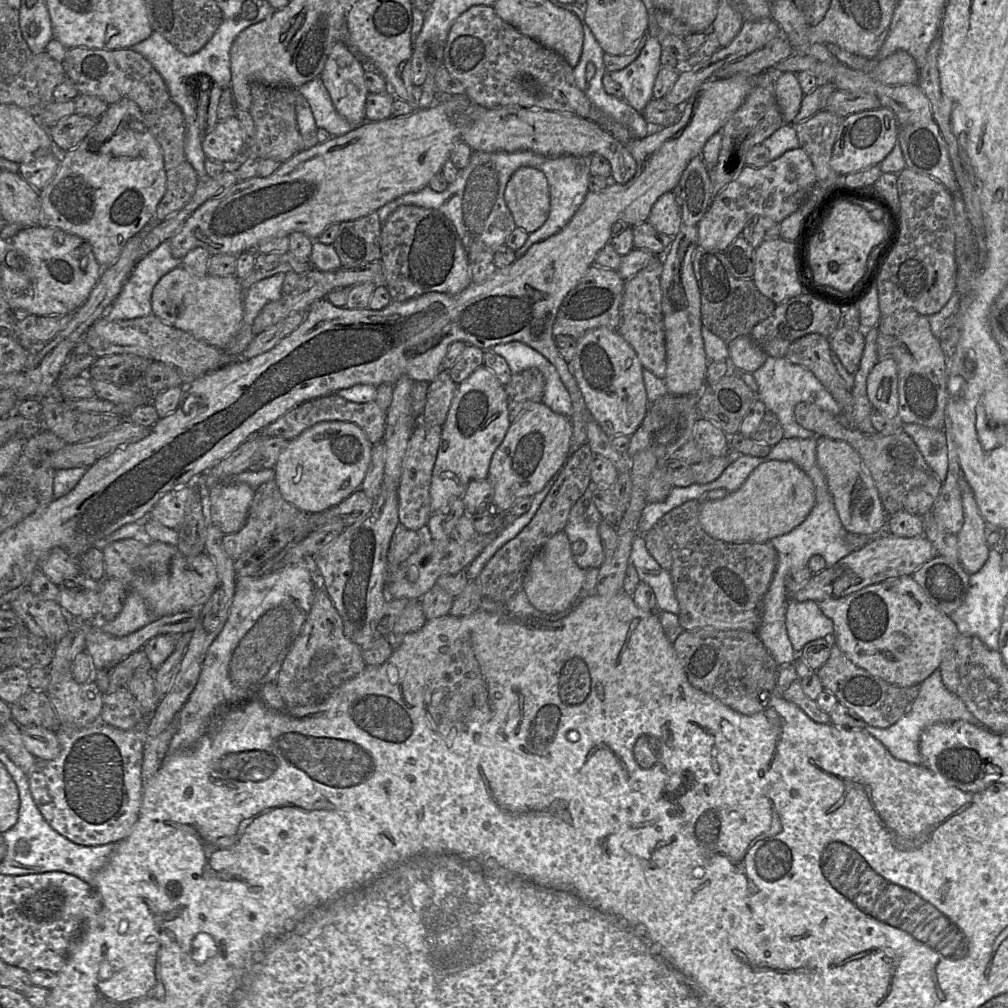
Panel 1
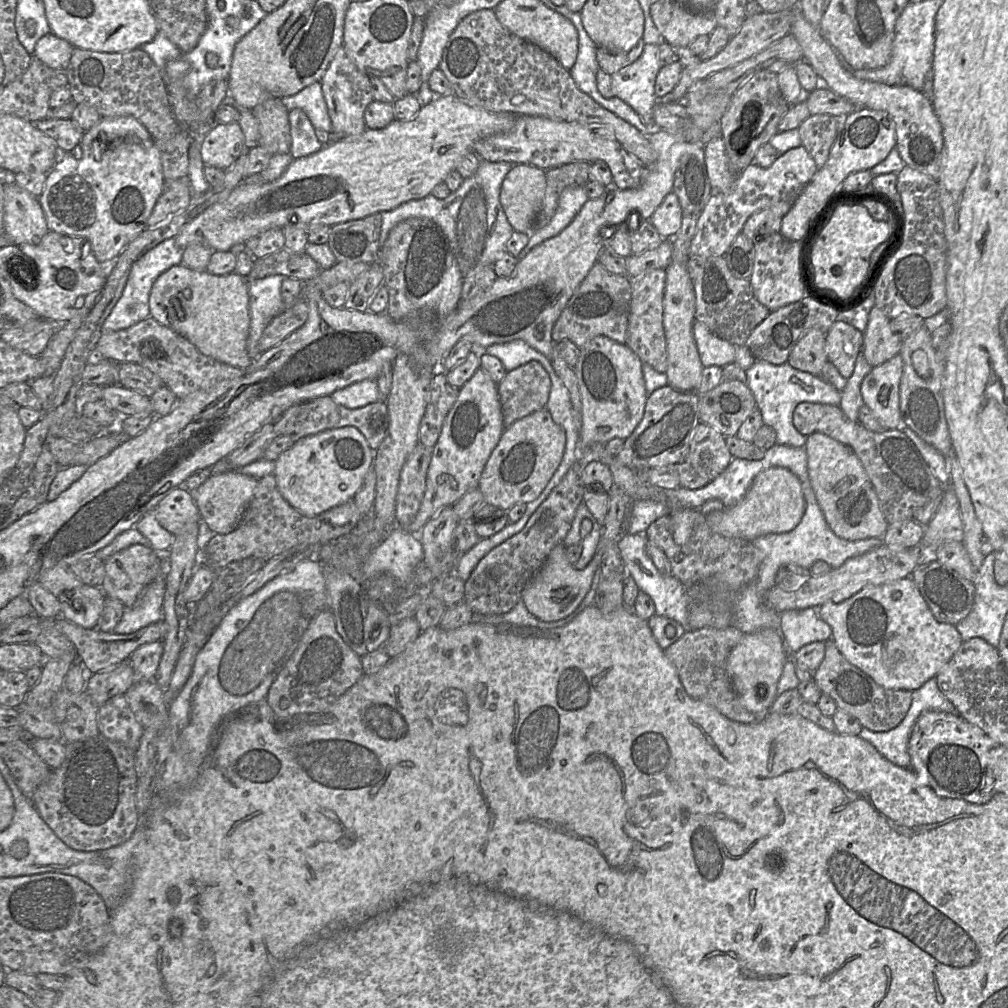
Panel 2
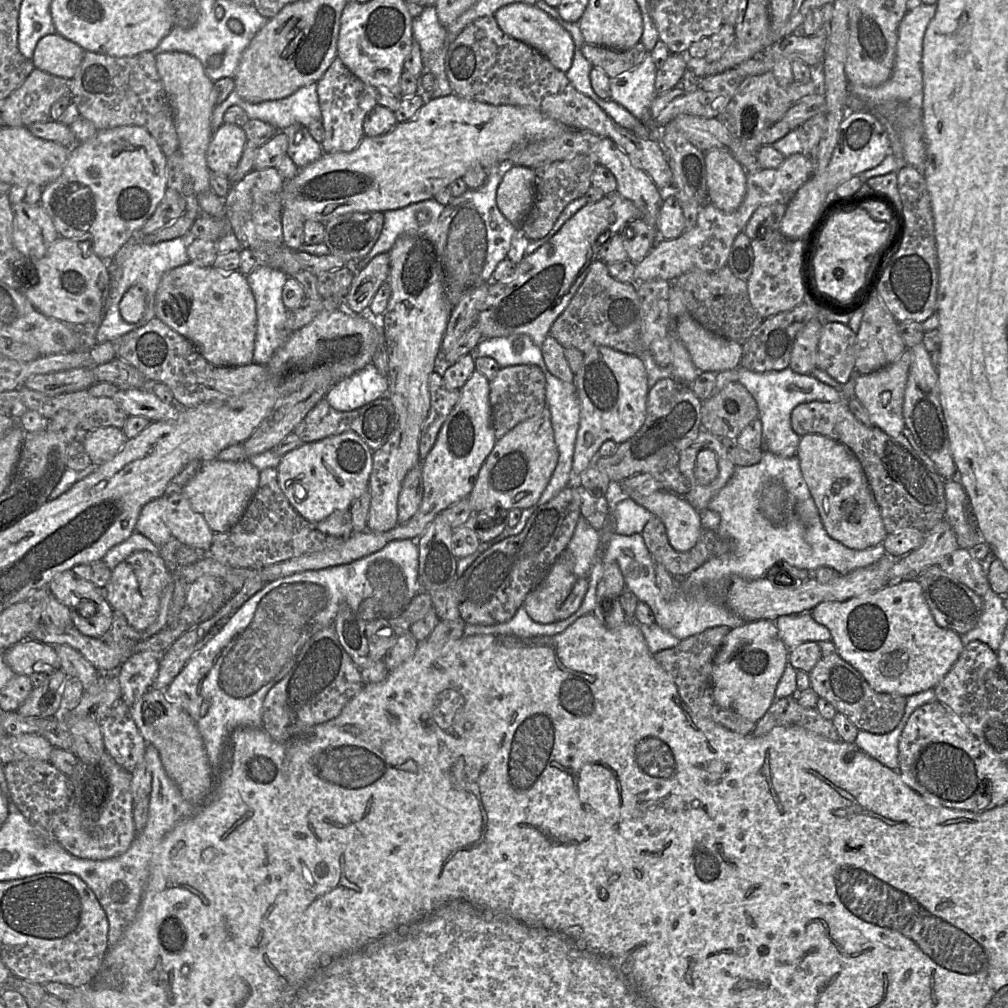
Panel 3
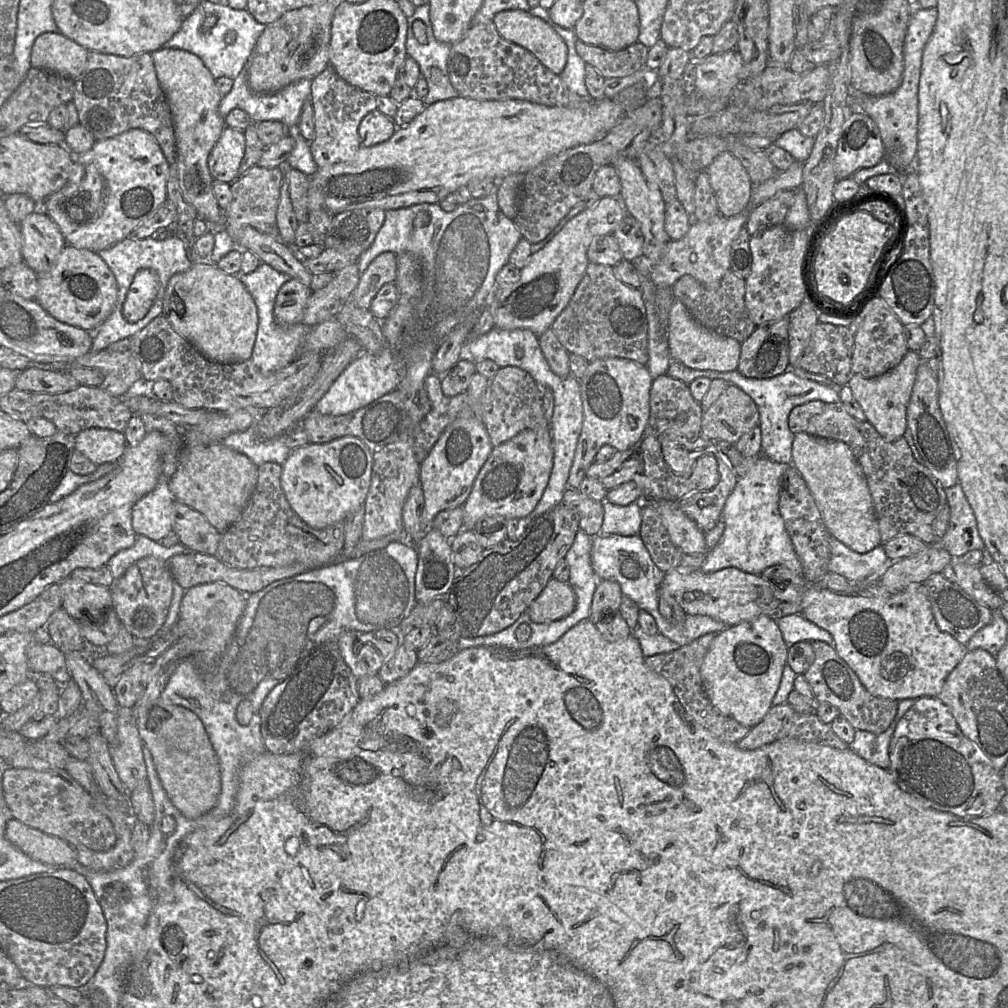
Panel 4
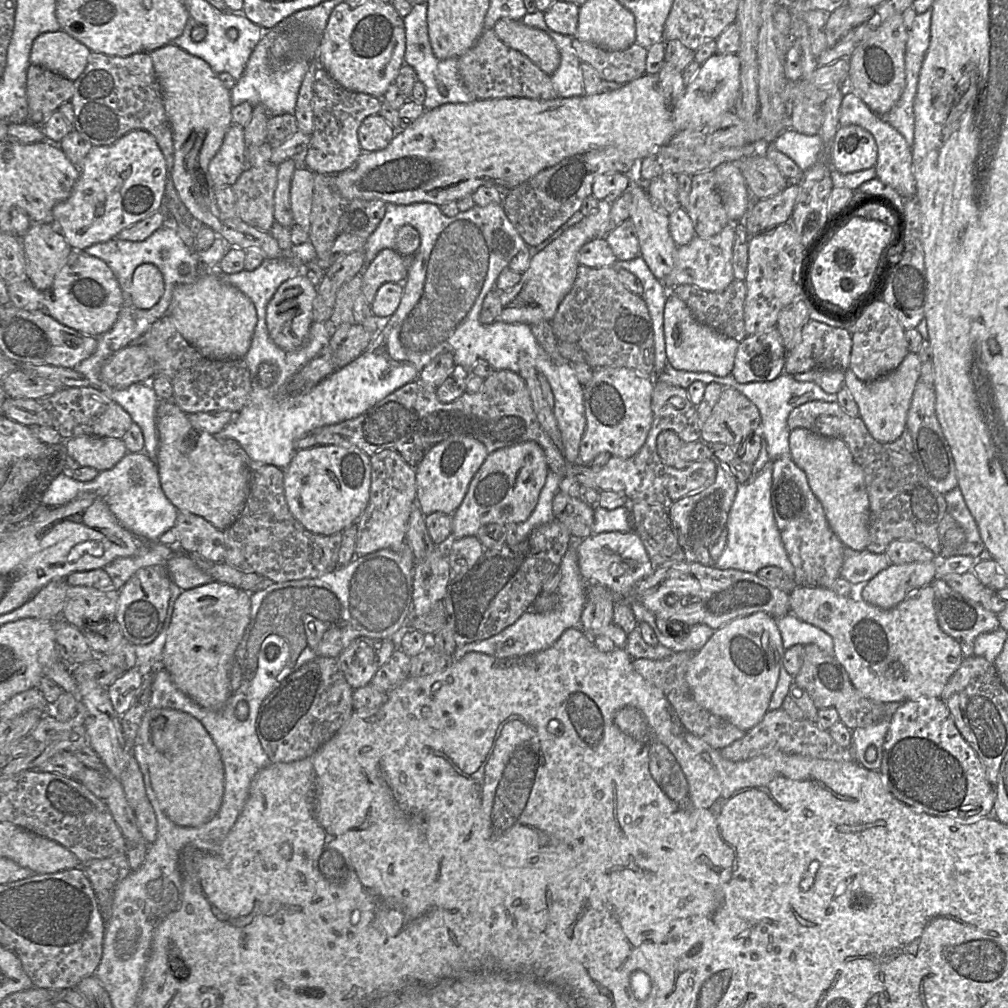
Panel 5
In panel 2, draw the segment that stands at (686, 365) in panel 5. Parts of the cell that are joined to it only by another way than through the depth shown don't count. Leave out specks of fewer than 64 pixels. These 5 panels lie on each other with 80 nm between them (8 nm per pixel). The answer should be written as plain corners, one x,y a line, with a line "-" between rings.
694,321
692,331
703,367
725,367
735,361
734,344
713,334
700,321

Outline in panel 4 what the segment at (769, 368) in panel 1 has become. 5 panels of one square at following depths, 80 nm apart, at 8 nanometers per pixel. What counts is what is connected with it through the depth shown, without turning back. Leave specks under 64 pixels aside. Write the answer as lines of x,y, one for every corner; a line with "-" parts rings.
672,361
667,370
668,376
678,379
689,385
698,377
707,377
710,380
722,379
728,384
733,384
742,389
755,402
759,412
759,427
761,430
761,452
770,460
781,464
792,464
792,443
794,433
788,426
788,418
791,410
809,401
820,400
826,403
834,403
840,401
837,389
830,385
824,385
812,380
803,379
797,376
792,369
788,369
784,373
768,378
755,379
747,378
740,374
737,370
730,372
715,372
710,370
691,369
683,364

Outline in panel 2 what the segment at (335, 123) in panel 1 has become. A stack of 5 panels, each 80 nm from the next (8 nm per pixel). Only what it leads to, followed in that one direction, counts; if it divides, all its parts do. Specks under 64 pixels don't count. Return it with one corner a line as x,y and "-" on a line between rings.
315,82
293,96
282,98
281,101
289,112
295,108
303,110
314,129
321,129
332,135
332,124
321,82

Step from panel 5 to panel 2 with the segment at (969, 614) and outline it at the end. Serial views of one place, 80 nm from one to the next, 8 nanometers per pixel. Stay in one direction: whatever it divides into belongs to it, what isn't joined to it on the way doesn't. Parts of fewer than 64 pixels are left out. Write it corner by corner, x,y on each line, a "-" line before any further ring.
935,555
918,565
910,577
937,621
955,626
971,612
975,593
973,583
940,563

